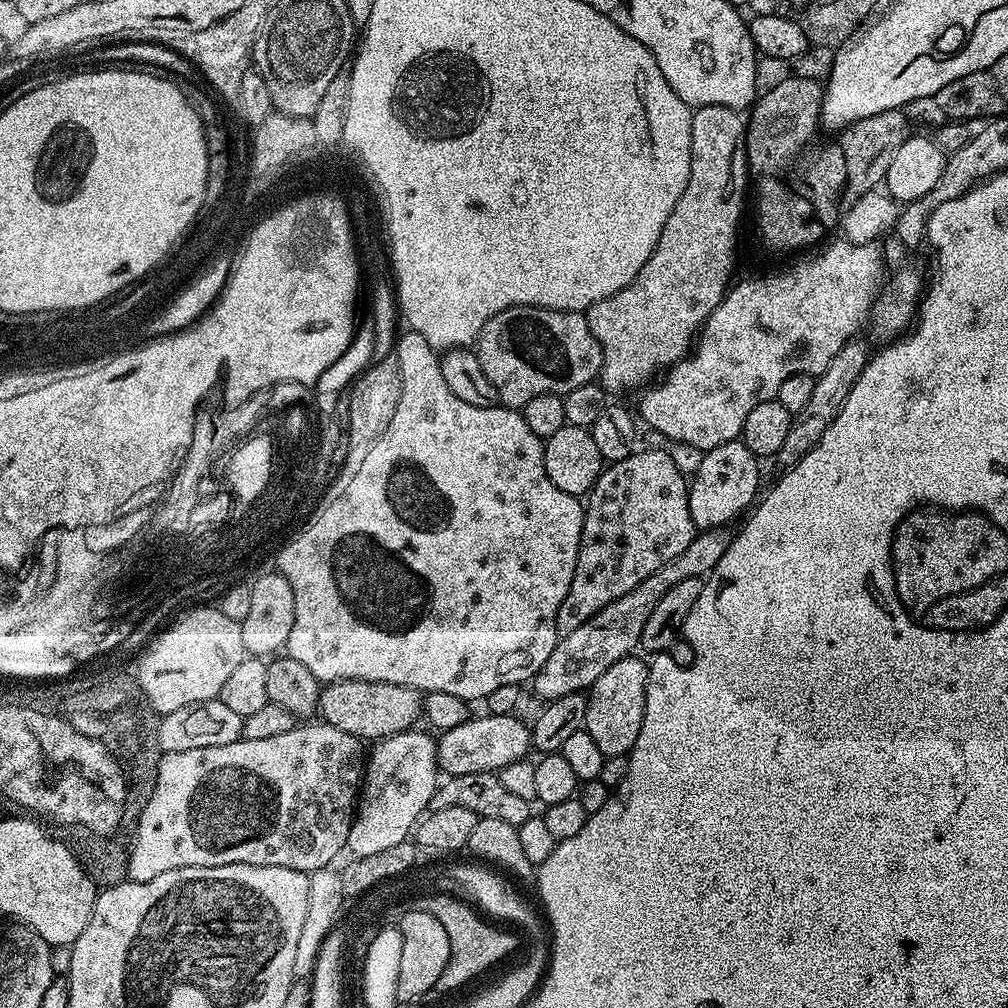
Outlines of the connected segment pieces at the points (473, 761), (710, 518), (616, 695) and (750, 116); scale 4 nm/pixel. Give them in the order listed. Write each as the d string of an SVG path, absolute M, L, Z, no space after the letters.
M483 714L446 730L439 737L436 746L436 762L445 777L479 772L499 773L510 762L518 762L529 755L532 748L532 734L527 723L519 720L519 715L493 716Z
M740 438L704 453L702 466L698 466L696 473L690 477L688 486L690 518L697 530L727 529L731 520L739 521L753 507L761 491L760 464L758 457Z
M633 654L614 662L598 682L587 689L588 705L583 731L594 738L594 746L606 756L627 756L638 734L642 730L642 718L646 710L646 686L648 685L648 664Z
M795 74L778 82L778 86L774 86L764 96L759 97L747 113L744 129L744 154L748 158L749 169L760 176L779 177L780 171L811 142L816 128L821 127L820 102L823 99L824 90L819 79Z

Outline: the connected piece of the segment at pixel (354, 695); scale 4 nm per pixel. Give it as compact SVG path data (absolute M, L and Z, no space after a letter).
M335 680L321 687L318 712L324 715L323 723L338 726L338 730L346 730L346 734L354 734L362 742L379 742L385 736L417 727L416 719L422 716L422 696L415 688L390 682Z

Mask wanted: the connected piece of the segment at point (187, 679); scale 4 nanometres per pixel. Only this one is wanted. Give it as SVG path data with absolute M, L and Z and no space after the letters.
M196 606L185 612L188 613L181 620L173 619L169 628L163 630L163 639L144 648L138 660L141 666L154 670L154 674L141 674L141 679L158 682L160 714L182 710L187 704L217 699L222 686L226 686L226 678L230 678L238 662L246 658L239 620L226 618L216 606Z

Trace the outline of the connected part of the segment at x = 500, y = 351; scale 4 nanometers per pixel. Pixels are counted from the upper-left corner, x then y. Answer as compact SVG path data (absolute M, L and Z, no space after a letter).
M507 308L494 314L482 326L474 351L486 378L494 385L497 401L517 410L538 394L563 394L574 386L593 383L604 365L600 343L590 330L587 315L549 308Z

